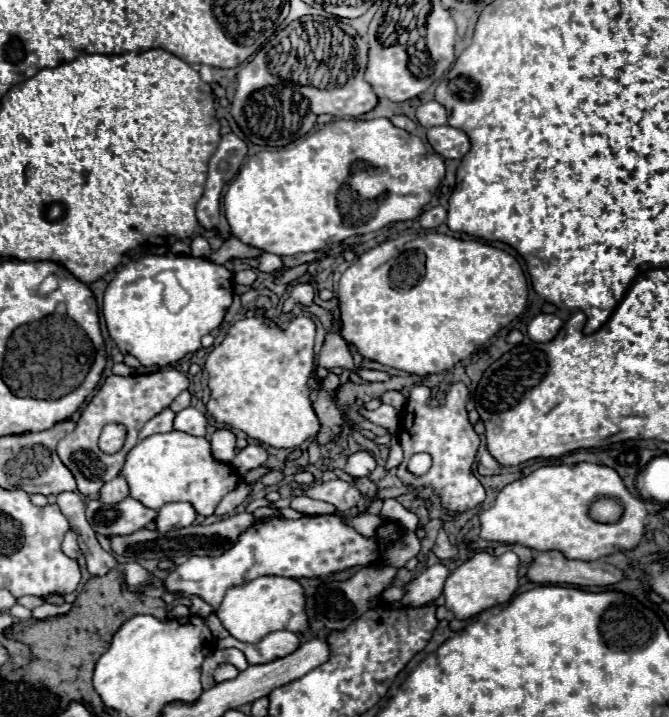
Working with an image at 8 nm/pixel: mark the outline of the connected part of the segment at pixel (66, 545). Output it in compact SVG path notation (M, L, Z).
M68 531L66 537L64 537L64 543L62 543L62 551L70 557L70 559L78 559L82 553L80 553L80 547L78 547L78 537L76 533Z

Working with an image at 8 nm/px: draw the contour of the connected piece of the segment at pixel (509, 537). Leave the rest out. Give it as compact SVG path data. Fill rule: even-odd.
M598 463L550 465L550 467L540 467L534 473L506 485L498 493L494 505L480 513L480 523L482 523L480 537L488 539L488 541L498 541L498 543L520 543L534 551L560 551L568 559L596 561L600 557L608 557L608 555L616 553L618 549L622 549L622 551L636 549L646 533L646 523L644 523L646 517L648 517L648 511L646 511L644 503L630 495L622 477L612 467L598 465ZM600 497L614 497L622 503L624 513L616 523L596 523L594 519L590 519L588 509Z

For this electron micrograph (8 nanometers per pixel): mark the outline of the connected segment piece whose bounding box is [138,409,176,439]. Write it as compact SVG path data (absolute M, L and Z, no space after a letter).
M164 409L162 413L158 413L156 417L152 417L152 419L144 425L144 429L140 431L138 437L140 437L140 439L146 439L146 437L156 435L156 433L168 433L168 431L174 431L174 425L172 425L174 417L176 417L176 413L174 413L172 409Z

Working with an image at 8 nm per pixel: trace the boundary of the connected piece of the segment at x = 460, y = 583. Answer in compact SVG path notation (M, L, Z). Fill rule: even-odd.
M506 551L504 555L498 555L498 557L490 553L476 553L464 565L456 567L446 579L446 585L444 585L446 609L450 607L456 619L470 619L486 609L508 603L518 589L518 565L520 565L520 559L514 551Z

